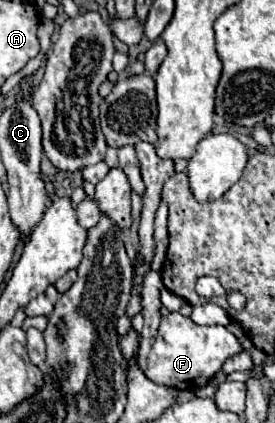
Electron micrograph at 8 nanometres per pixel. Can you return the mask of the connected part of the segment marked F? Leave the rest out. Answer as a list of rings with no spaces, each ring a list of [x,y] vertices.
[[[171,311],[169,315],[161,317],[159,333],[151,347],[145,375],[159,385],[195,391],[207,385],[213,379],[213,375],[221,371],[223,363],[241,351],[243,347],[237,341],[237,337],[229,333],[223,325],[201,327],[201,325],[195,325],[189,317],[183,317],[181,313]]]

